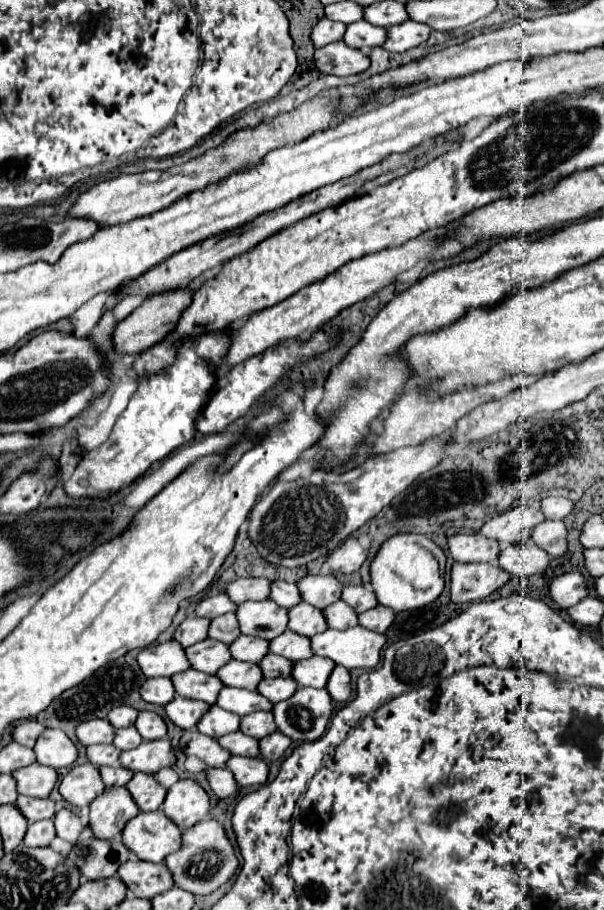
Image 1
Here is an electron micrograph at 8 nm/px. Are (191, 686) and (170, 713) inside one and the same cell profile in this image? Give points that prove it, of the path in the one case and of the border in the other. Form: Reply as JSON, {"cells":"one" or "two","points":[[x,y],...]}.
{"cells":"two","points":[[176,696],[185,697],[185,699],[190,700],[202,701],[206,704],[209,704],[210,706]]}

